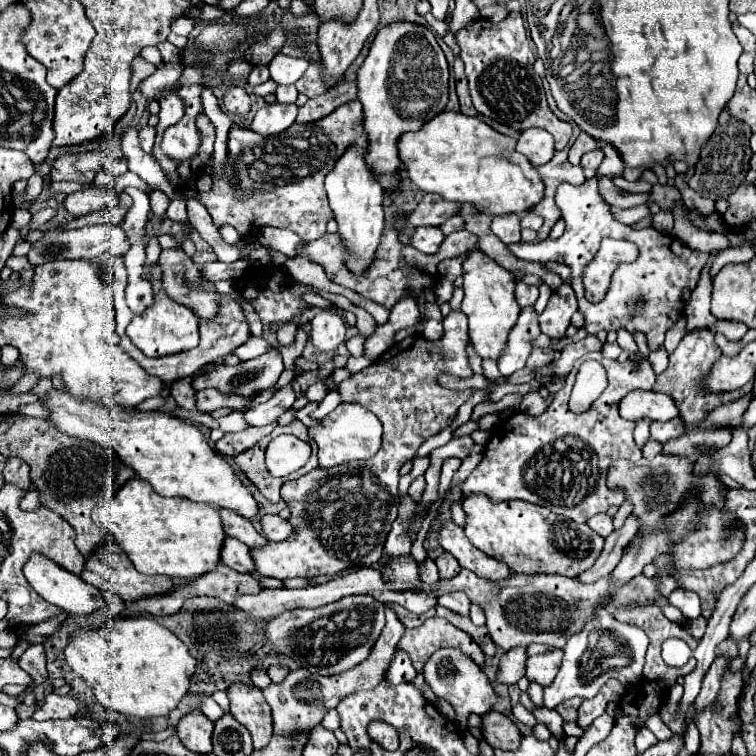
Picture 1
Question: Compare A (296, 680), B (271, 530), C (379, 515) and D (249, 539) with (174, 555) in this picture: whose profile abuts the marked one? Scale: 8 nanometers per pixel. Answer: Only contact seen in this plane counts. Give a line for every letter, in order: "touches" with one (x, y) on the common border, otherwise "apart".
A: apart
B: apart
C: touches (252, 560)
D: touches (230, 534)

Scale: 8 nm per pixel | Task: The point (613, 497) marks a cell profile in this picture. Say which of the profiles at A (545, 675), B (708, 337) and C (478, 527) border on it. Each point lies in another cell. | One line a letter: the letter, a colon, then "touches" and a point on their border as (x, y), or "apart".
A: apart
B: touches (654, 381)
C: touches (526, 501)

